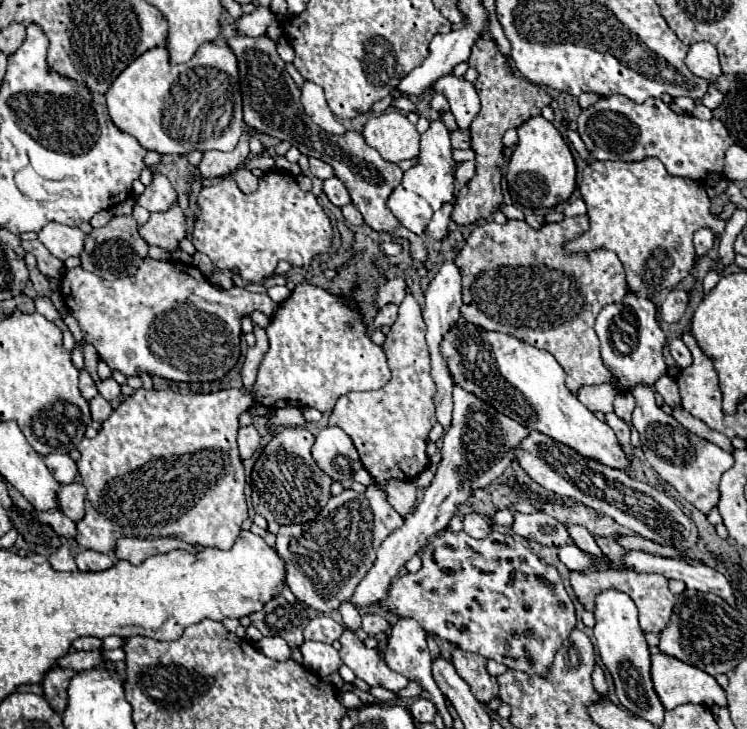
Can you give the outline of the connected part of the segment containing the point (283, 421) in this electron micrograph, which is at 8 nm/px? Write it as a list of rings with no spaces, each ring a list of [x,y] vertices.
[[[277,409],[277,413],[273,417],[269,417],[267,427],[273,431],[277,425],[281,427],[297,427],[297,425],[305,425],[307,421],[301,415],[301,409]]]

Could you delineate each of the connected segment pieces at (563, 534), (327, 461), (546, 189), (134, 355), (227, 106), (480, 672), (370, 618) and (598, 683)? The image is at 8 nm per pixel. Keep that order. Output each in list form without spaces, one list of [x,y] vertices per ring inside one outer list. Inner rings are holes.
[[[513,513],[513,525],[511,525],[515,535],[521,535],[529,541],[537,541],[541,545],[571,545],[571,537],[567,529],[553,517],[545,513],[533,513],[533,515],[523,515],[523,513]]]
[[[339,427],[321,429],[311,447],[311,455],[321,471],[325,471],[333,481],[339,481],[345,489],[351,487],[351,479],[361,467],[353,441]]]
[[[541,115],[525,121],[519,129],[519,143],[507,167],[507,183],[513,201],[529,209],[549,209],[563,203],[575,191],[575,161],[561,133]]]
[[[145,257],[133,277],[115,281],[105,281],[83,267],[67,269],[61,279],[61,295],[69,313],[81,325],[85,341],[97,349],[99,359],[113,371],[121,371],[125,377],[149,373],[177,383],[207,383],[225,377],[241,355],[241,319],[253,311],[261,311],[271,317],[279,307],[267,293],[251,293],[239,287],[217,289],[193,265],[179,261],[155,261],[151,257]]]
[[[205,43],[205,45],[199,47],[199,51],[195,53],[195,57],[193,57],[189,63],[183,63],[183,65],[171,65],[171,63],[169,63],[169,51],[167,51],[167,47],[155,47],[155,49],[145,51],[141,57],[137,57],[137,59],[113,81],[113,85],[109,87],[109,91],[107,91],[107,95],[105,95],[105,99],[107,99],[107,109],[109,109],[109,117],[111,117],[111,121],[113,121],[121,131],[133,135],[143,149],[147,149],[147,151],[157,151],[157,153],[161,153],[161,155],[187,155],[187,153],[191,153],[191,151],[195,151],[195,149],[199,149],[199,151],[209,151],[209,149],[233,151],[235,145],[237,145],[237,141],[239,141],[239,137],[243,135],[243,125],[245,125],[245,123],[243,123],[243,115],[241,115],[241,91],[239,91],[239,83],[233,83],[231,77],[239,77],[239,69],[237,69],[237,59],[235,59],[233,51],[231,51],[227,45],[221,47],[221,45],[217,45],[217,43]]]
[[[455,647],[451,661],[455,665],[455,671],[465,679],[465,683],[471,687],[473,695],[481,703],[489,703],[493,697],[499,695],[497,679],[487,673],[487,669],[485,669],[487,659],[483,655],[469,653],[469,651]]]
[[[363,615],[363,627],[361,627],[369,637],[373,635],[383,635],[389,631],[389,623],[383,615]]]
[[[595,665],[595,671],[593,671],[593,687],[599,695],[607,695],[607,681],[605,681],[605,673],[599,665]]]

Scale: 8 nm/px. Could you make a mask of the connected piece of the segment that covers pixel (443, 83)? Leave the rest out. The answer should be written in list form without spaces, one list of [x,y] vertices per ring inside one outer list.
[[[445,75],[435,83],[433,89],[447,97],[459,129],[469,129],[471,119],[479,113],[479,97],[473,83],[465,81],[463,77],[457,79],[453,75]]]

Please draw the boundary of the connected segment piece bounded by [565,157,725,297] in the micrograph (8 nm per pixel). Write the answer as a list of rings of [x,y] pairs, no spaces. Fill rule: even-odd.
[[[641,159],[641,161],[589,161],[583,171],[583,179],[579,185],[583,201],[587,205],[587,215],[591,219],[591,229],[583,233],[579,239],[569,241],[565,245],[567,251],[595,251],[595,249],[611,249],[621,259],[629,289],[647,297],[653,297],[661,289],[673,289],[681,279],[685,279],[695,263],[693,249],[693,233],[699,227],[709,227],[716,237],[725,230],[725,221],[713,217],[709,211],[709,195],[705,193],[705,185],[693,179],[669,175],[659,159]]]

